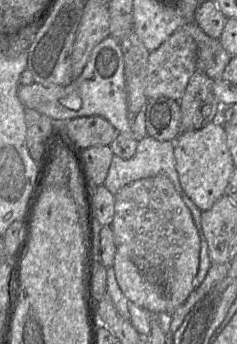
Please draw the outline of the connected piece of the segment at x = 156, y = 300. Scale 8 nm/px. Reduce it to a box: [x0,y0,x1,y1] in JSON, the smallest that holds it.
[113,246,174,314]

